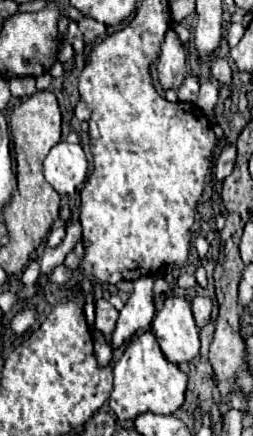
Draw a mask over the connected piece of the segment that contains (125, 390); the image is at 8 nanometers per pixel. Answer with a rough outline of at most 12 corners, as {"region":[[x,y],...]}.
{"region":[[155,336],[131,340],[115,364],[119,420],[173,414],[187,376]]}

